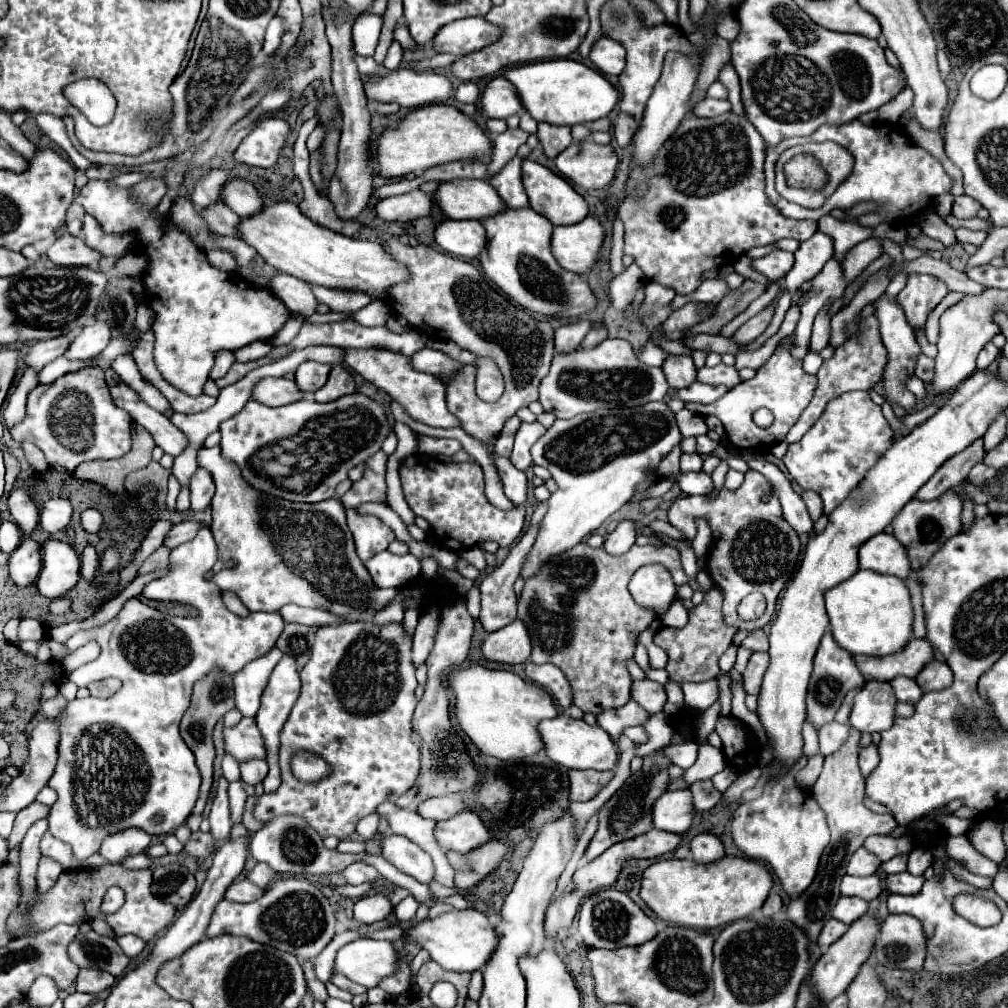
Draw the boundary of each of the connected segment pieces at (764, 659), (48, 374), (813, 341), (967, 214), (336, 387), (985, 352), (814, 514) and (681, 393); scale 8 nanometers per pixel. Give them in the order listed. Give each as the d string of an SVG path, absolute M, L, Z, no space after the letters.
M752 653L750 661L748 661L748 667L742 673L742 677L744 677L744 691L746 693L758 695L766 669L768 669L768 653Z
M58 357L58 359L54 359L50 365L46 365L40 371L40 383L52 383L60 375L66 375L66 373L72 373L72 371L80 371L84 367L94 367L94 359L88 359L88 361L70 361L66 357Z
M820 309L820 313L814 319L810 339L810 349L813 352L819 353L828 345L828 329L830 329L828 323L830 323L830 317L826 317L824 309Z
M960 195L960 197L956 197L956 201L954 201L952 215L954 215L956 219L972 219L972 217L976 217L978 207L980 207L980 203L978 203L976 199L972 199L972 197L968 197L968 195Z
M334 365L328 375L326 385L320 387L316 393L312 393L312 399L320 401L320 403L330 403L330 401L334 401L346 393L354 393L354 391L356 391L356 385L354 385L354 377L350 375L350 371L344 365Z
M988 343L988 345L980 351L980 355L978 355L978 369L990 367L990 363L998 357L998 353L1000 353L1000 349L998 349L994 343Z
M804 491L804 493L802 493L802 499L804 499L806 507L808 507L808 513L810 513L812 521L818 521L818 517L822 515L822 509L824 509L820 495L814 493L814 491Z
M694 383L692 387L686 389L670 389L668 395L672 399L680 399L680 401L696 401L696 403L714 403L716 399L720 399L728 389L726 387L714 387L714 385L704 385L704 383Z

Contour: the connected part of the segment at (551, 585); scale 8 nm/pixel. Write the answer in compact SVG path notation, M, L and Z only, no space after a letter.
M582 541L568 553L546 563L522 589L518 619L530 629L534 647L532 661L560 667L572 685L574 705L584 713L598 715L630 701L632 679L626 663L634 657L640 633L656 615L634 603L628 581L636 569L648 563L662 563L672 573L676 585L688 583L688 577L682 571L680 553L674 547L634 545L624 555L612 557L604 549L594 549Z

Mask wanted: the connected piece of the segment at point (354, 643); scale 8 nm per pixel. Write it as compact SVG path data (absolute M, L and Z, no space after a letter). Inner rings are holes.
M372 621L326 625L316 631L310 652L310 661L300 671L300 697L280 733L280 771L284 771L282 785L278 791L264 793L258 799L254 817L266 823L290 813L304 817L322 839L330 835L348 839L356 833L356 825L362 817L376 813L380 803L394 803L418 779L420 749L410 739L412 715L418 705L414 695L418 683L412 663L412 635L406 633L402 623L388 623L382 627ZM298 751L310 751L322 757L330 765L330 775L314 783L298 781L290 769L292 755Z

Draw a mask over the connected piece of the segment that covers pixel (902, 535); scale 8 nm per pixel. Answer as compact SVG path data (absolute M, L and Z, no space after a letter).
M954 489L946 491L942 497L934 501L916 501L912 499L906 503L900 513L894 517L892 523L894 537L904 545L912 571L920 571L926 561L930 561L930 555L938 551L950 537L958 535L962 529L962 501Z

